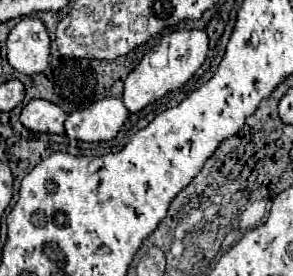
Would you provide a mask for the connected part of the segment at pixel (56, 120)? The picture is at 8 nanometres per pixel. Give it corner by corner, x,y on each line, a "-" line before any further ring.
30,100
22,114
20,122
32,132
48,132
48,134
64,134
66,112
48,100

